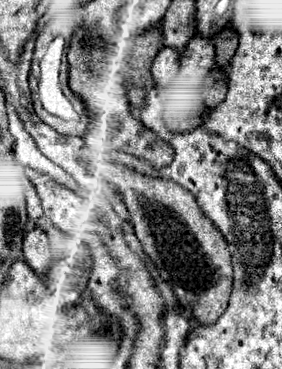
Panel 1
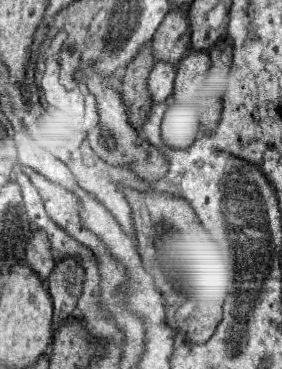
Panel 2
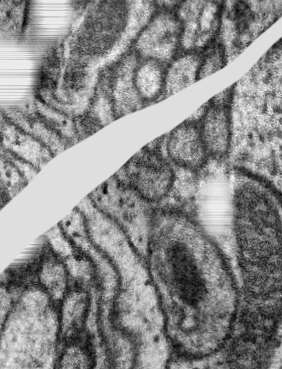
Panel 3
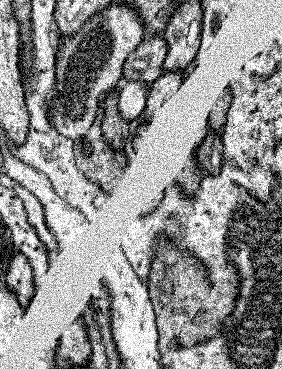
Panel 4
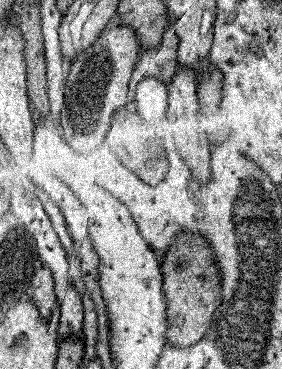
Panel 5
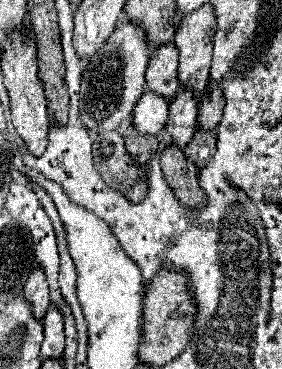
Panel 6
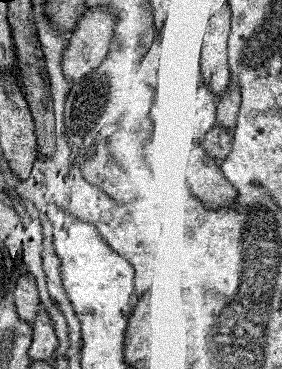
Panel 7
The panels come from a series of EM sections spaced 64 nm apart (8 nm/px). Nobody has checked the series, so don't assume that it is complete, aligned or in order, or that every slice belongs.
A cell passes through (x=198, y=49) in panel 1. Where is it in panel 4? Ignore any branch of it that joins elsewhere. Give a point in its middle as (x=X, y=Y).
(x=163, y=92)

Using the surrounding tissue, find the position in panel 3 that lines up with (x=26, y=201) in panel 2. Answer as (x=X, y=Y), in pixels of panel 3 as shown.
(x=9, y=183)

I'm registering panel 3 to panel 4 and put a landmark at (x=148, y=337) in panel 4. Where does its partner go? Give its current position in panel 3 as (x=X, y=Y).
(x=149, y=322)

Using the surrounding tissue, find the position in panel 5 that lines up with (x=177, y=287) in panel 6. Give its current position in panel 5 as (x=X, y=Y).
(x=192, y=273)

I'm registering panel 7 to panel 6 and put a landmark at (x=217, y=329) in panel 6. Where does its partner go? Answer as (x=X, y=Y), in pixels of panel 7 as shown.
(x=235, y=314)

